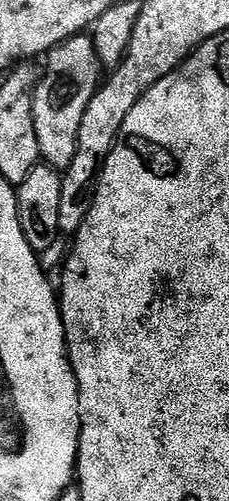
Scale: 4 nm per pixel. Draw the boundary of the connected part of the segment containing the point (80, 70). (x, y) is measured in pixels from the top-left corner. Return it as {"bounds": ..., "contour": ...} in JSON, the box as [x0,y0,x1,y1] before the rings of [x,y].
{"bounds":[34,33,102,172],"contour":[[[87,33],[75,34],[49,50],[46,61],[34,92],[34,133],[38,135],[41,159],[64,172],[78,152],[78,128],[82,128],[82,116],[86,116],[86,108],[90,108],[90,100],[101,85],[102,67]]]}

